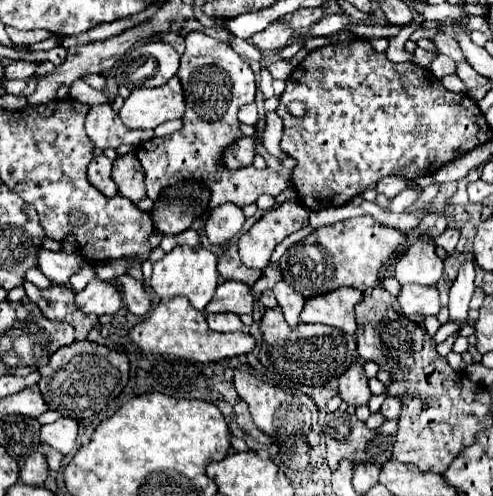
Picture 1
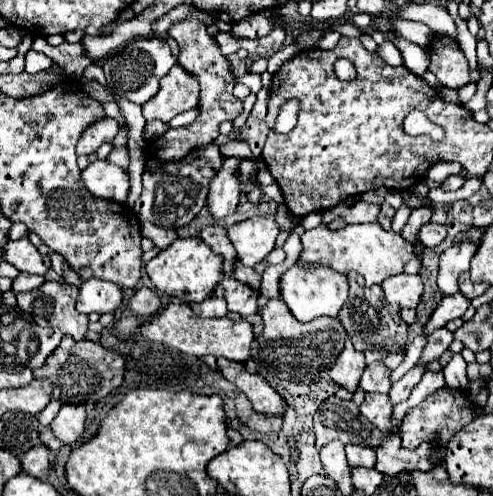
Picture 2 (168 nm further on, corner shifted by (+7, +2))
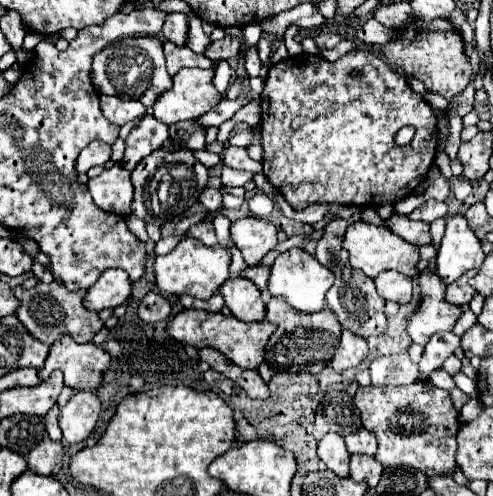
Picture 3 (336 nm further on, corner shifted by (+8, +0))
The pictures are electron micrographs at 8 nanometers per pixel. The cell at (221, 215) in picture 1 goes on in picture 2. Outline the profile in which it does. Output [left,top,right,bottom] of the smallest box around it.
[207,157,241,221]

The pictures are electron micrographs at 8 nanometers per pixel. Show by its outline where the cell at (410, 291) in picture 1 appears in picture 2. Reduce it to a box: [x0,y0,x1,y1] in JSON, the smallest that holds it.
[381,275,423,309]

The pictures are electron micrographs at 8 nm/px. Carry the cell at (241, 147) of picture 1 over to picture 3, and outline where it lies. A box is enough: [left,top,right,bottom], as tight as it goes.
[132,147,208,227]

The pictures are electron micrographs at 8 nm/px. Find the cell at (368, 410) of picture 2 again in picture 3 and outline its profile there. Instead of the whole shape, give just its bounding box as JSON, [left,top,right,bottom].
[354,381,458,477]

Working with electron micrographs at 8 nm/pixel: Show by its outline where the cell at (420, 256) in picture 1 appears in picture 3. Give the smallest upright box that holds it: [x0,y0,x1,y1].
[408,199,448,223]

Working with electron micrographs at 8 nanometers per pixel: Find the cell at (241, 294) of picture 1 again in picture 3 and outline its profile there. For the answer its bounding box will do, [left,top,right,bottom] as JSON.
[220,277,266,321]

